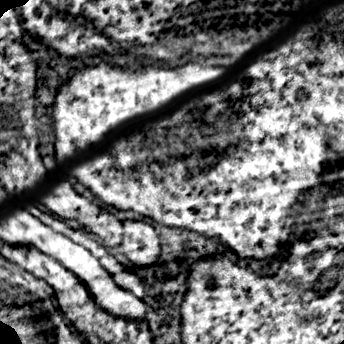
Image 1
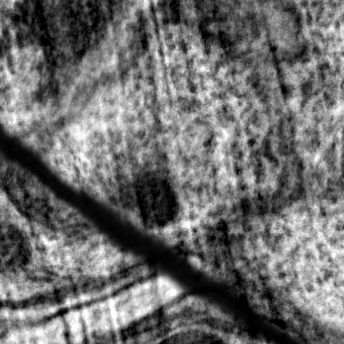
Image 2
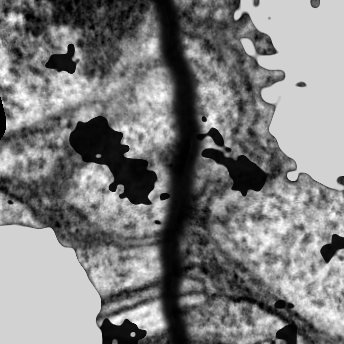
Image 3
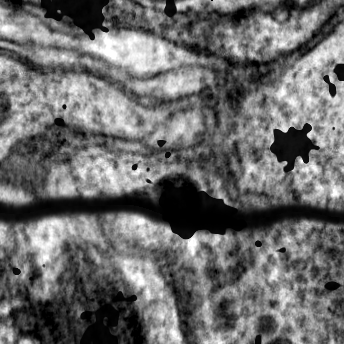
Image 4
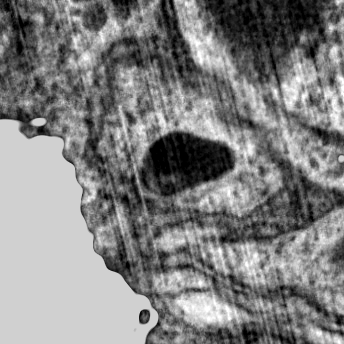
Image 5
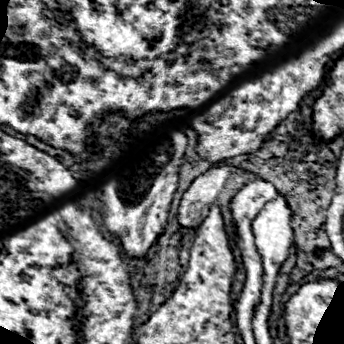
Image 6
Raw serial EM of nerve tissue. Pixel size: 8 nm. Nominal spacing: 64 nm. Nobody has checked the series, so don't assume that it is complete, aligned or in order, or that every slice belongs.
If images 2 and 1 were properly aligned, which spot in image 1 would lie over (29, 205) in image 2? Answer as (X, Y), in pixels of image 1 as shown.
(44, 113)

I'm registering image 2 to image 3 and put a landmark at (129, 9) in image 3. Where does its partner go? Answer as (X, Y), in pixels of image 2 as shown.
(93, 24)

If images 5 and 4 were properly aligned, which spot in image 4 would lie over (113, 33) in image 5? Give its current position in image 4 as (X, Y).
(235, 281)

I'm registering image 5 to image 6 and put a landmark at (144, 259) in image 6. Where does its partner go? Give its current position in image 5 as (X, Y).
(275, 189)

